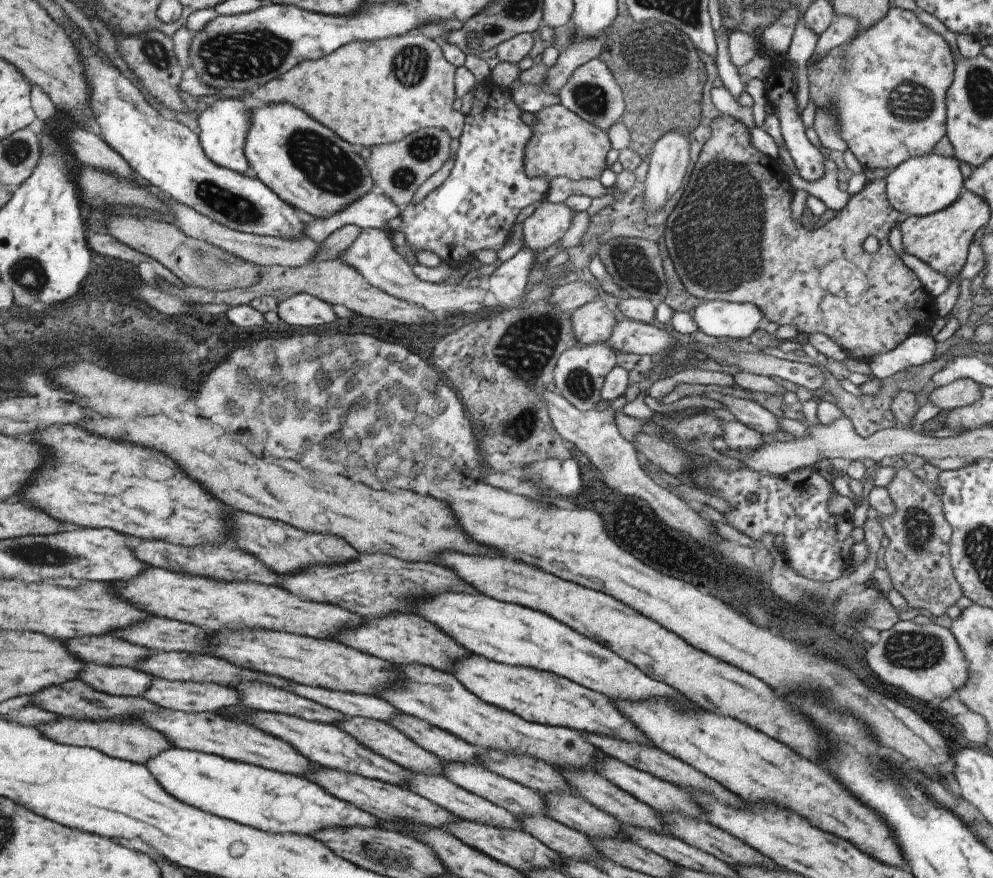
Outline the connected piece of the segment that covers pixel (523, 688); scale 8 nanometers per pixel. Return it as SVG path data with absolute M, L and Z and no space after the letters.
M471 654L454 664L451 674L478 699L505 709L523 720L547 726L567 727L581 733L611 737L626 743L654 744L623 713L601 693L573 684L547 671L506 665Z

